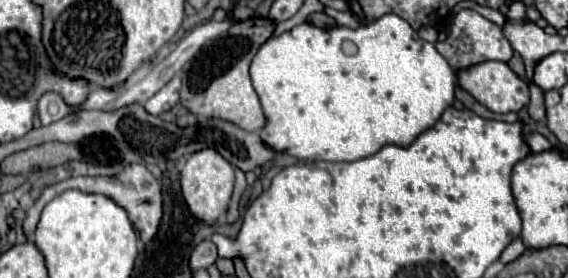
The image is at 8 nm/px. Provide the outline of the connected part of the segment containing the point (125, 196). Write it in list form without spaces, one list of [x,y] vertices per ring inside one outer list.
[[[133,163],[133,165],[127,165],[119,175],[115,177],[71,177],[71,179],[65,179],[61,183],[55,183],[51,187],[47,187],[41,197],[35,201],[35,205],[29,209],[27,217],[25,217],[25,223],[23,223],[23,229],[27,235],[33,235],[37,223],[39,223],[39,215],[43,211],[43,207],[53,199],[57,197],[59,193],[67,191],[67,189],[79,189],[79,191],[85,191],[85,193],[101,193],[101,195],[109,195],[115,203],[121,203],[121,207],[125,207],[129,211],[129,219],[133,219],[133,225],[135,229],[139,229],[139,237],[145,241],[145,243],[151,243],[161,227],[161,219],[163,219],[163,187],[161,183],[149,173],[149,169],[145,165],[139,165],[139,163]]]

